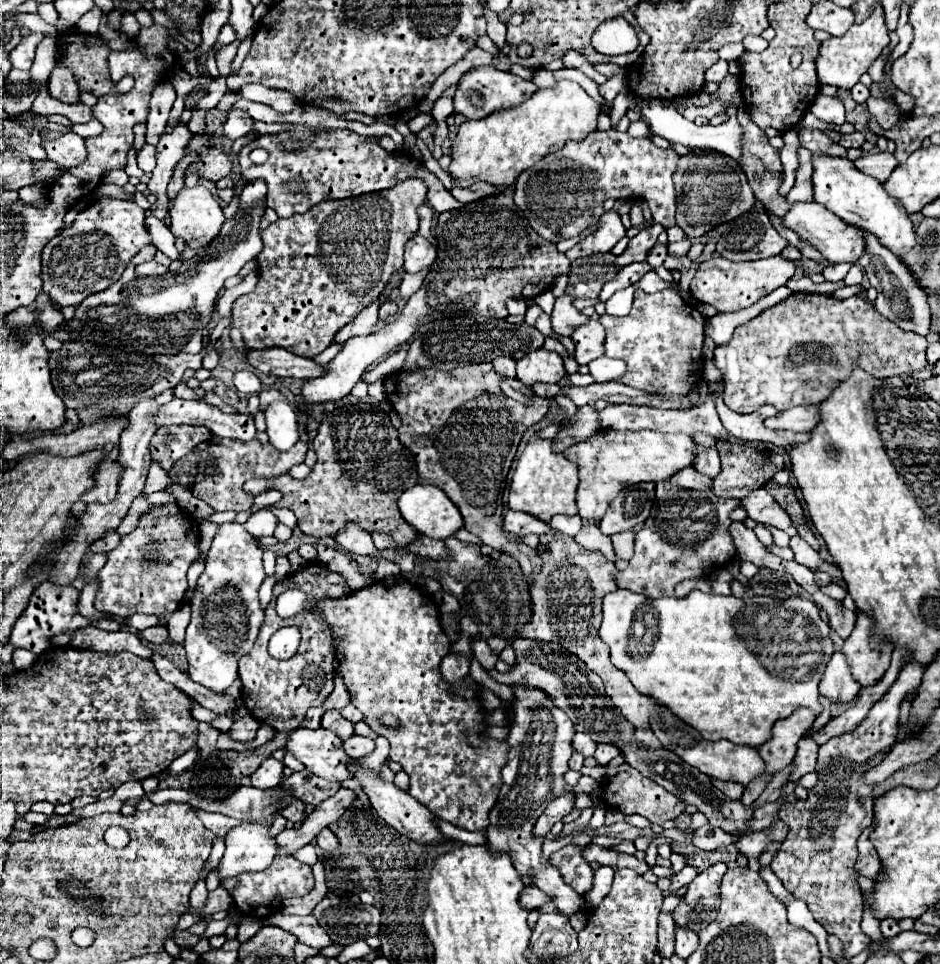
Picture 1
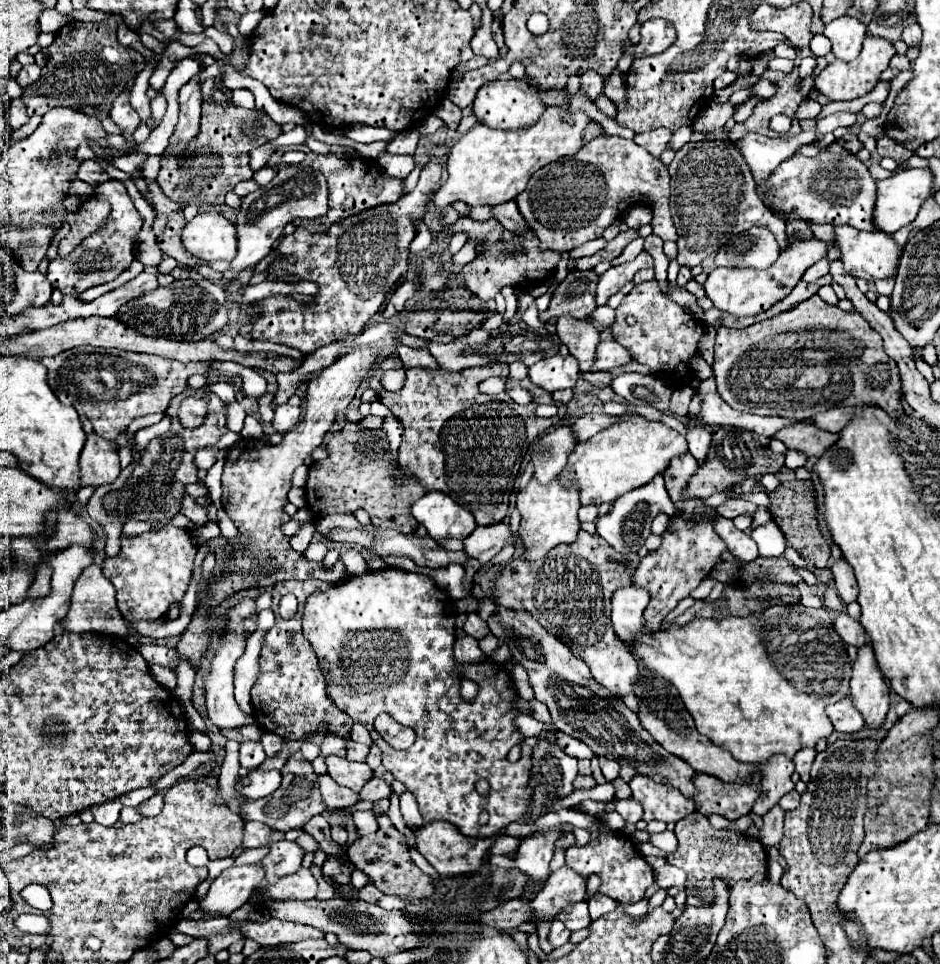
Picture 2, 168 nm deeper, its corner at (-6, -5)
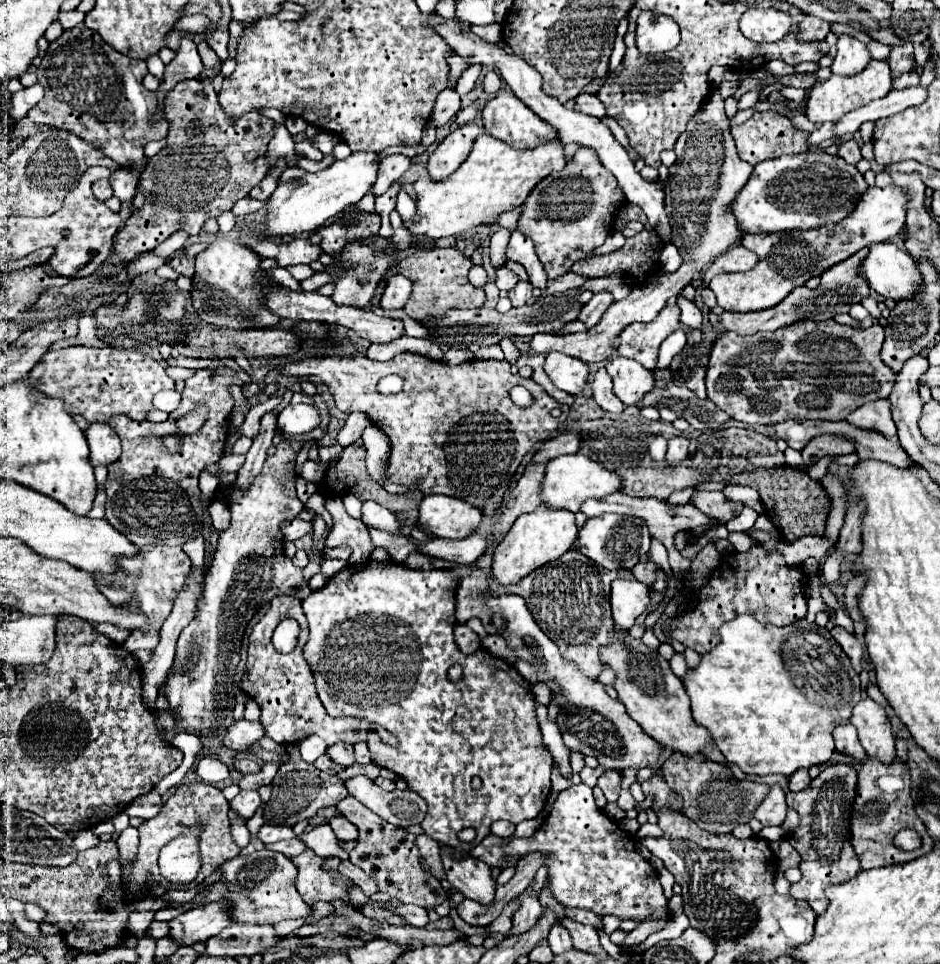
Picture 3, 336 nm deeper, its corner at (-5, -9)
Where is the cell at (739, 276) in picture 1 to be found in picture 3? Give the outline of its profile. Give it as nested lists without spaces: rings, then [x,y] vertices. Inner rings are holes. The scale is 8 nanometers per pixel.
[[[888,185],[884,189],[880,187],[868,187],[862,195],[862,201],[858,207],[842,221],[842,223],[826,223],[824,227],[808,229],[808,231],[786,231],[786,233],[760,233],[752,235],[746,233],[742,241],[752,241],[752,251],[762,253],[758,265],[748,273],[724,273],[710,281],[710,289],[716,295],[718,305],[724,311],[736,311],[736,313],[750,313],[760,309],[770,309],[778,305],[788,293],[804,285],[810,277],[822,275],[828,267],[848,259],[856,251],[864,249],[870,243],[878,241],[890,241],[904,229],[906,219],[906,205],[908,195],[898,185]],[[756,241],[764,241],[762,247],[756,245]],[[796,275],[796,277],[790,277]]]

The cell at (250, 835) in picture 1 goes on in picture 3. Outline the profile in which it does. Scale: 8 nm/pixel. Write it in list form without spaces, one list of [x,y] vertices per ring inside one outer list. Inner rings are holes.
[[[220,899],[214,903],[206,903],[202,907],[194,907],[176,919],[170,921],[170,937],[174,937],[180,945],[192,945],[198,941],[206,941],[212,935],[218,935],[224,927],[232,925],[230,919],[230,899]]]

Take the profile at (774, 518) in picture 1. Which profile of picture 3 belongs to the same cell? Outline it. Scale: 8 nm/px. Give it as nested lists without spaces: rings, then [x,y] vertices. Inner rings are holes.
[[[698,491],[698,493],[694,495],[694,505],[696,505],[702,513],[710,515],[712,519],[716,519],[716,521],[720,521],[720,523],[726,523],[726,521],[738,517],[740,511],[742,511],[742,507],[744,507],[744,505],[740,505],[740,503],[728,501],[728,499],[724,497],[724,493],[718,493],[718,491],[716,491],[716,493]]]

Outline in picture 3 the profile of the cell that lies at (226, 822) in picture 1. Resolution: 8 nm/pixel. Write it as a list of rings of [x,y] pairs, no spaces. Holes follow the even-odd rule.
[[[262,825],[256,837],[264,843],[264,847],[268,847],[268,845],[280,841],[280,839],[294,837],[294,831],[288,829],[288,827],[282,827],[282,825]]]

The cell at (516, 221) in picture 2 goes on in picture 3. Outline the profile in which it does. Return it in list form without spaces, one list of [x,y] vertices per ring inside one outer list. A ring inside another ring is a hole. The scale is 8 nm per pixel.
[[[518,227],[510,231],[510,243],[506,247],[506,257],[510,261],[516,261],[516,263],[524,265],[524,269],[530,275],[530,283],[534,287],[540,287],[540,289],[546,287],[548,277],[546,277],[546,273],[542,269],[542,263],[538,261],[536,253],[534,253],[534,243]]]

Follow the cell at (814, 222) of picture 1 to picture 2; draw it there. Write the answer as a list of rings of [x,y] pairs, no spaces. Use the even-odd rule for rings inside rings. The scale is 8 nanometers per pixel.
[[[835,227],[835,241],[841,249],[841,261],[853,277],[861,277],[865,281],[877,281],[877,279],[891,279],[897,275],[901,249],[897,247],[891,235],[883,231],[859,231],[853,227]]]

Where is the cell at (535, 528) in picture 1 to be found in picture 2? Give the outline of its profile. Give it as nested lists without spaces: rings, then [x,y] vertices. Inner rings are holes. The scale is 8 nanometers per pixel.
[[[495,523],[495,525],[477,527],[469,537],[463,539],[463,551],[469,557],[473,557],[485,565],[485,563],[489,563],[489,559],[493,559],[503,549],[503,545],[509,539],[513,539],[513,541],[517,539],[511,535],[509,525]]]

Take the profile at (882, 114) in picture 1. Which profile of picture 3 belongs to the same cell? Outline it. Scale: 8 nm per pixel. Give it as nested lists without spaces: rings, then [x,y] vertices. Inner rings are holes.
[[[910,71],[910,73],[904,73],[904,75],[900,75],[898,79],[894,79],[894,83],[892,83],[892,89],[906,89],[906,87],[914,87],[914,85],[918,85],[918,75],[914,73],[914,71]]]

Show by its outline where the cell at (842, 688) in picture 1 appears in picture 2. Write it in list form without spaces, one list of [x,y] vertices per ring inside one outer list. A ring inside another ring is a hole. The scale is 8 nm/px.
[[[851,697],[827,707],[827,715],[829,715],[835,731],[839,731],[843,735],[855,735],[863,729],[863,717],[859,715],[859,711],[855,711]]]

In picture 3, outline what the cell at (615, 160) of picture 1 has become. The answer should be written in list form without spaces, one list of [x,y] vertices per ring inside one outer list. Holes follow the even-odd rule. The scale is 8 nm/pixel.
[[[580,147],[560,171],[558,179],[546,177],[532,189],[522,205],[518,227],[534,241],[536,255],[548,279],[556,279],[566,275],[576,261],[606,241],[604,233],[610,233],[610,223],[626,205],[626,195],[622,195],[614,175],[598,163],[598,155],[590,147]]]

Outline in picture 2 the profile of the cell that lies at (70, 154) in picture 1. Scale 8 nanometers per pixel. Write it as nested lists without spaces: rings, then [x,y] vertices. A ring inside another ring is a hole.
[[[87,159],[87,161],[81,163],[77,177],[79,177],[81,181],[93,185],[93,187],[109,181],[109,175],[107,175],[105,169],[101,167],[101,163],[99,163],[99,161],[93,161],[93,159]]]

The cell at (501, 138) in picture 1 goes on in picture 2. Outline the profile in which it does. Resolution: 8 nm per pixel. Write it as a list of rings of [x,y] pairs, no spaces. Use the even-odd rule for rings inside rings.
[[[551,107],[551,109],[545,109],[539,123],[527,129],[519,129],[519,131],[489,129],[477,123],[469,133],[465,133],[453,145],[449,153],[449,161],[447,161],[449,177],[433,193],[433,199],[431,199],[433,205],[437,209],[445,209],[447,205],[455,201],[463,201],[469,207],[501,205],[501,203],[513,201],[527,187],[529,177],[537,169],[565,155],[575,155],[583,147],[581,133],[589,125],[591,119],[579,111],[575,111],[571,117],[575,119],[575,125],[561,121],[559,109]]]

